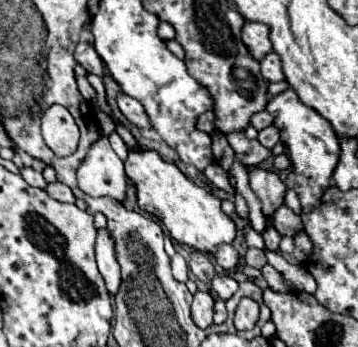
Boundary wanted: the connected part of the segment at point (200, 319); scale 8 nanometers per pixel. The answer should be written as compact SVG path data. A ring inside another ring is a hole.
M198 291L192 301L192 319L200 329L206 329L212 325L214 317L214 297L206 291Z

